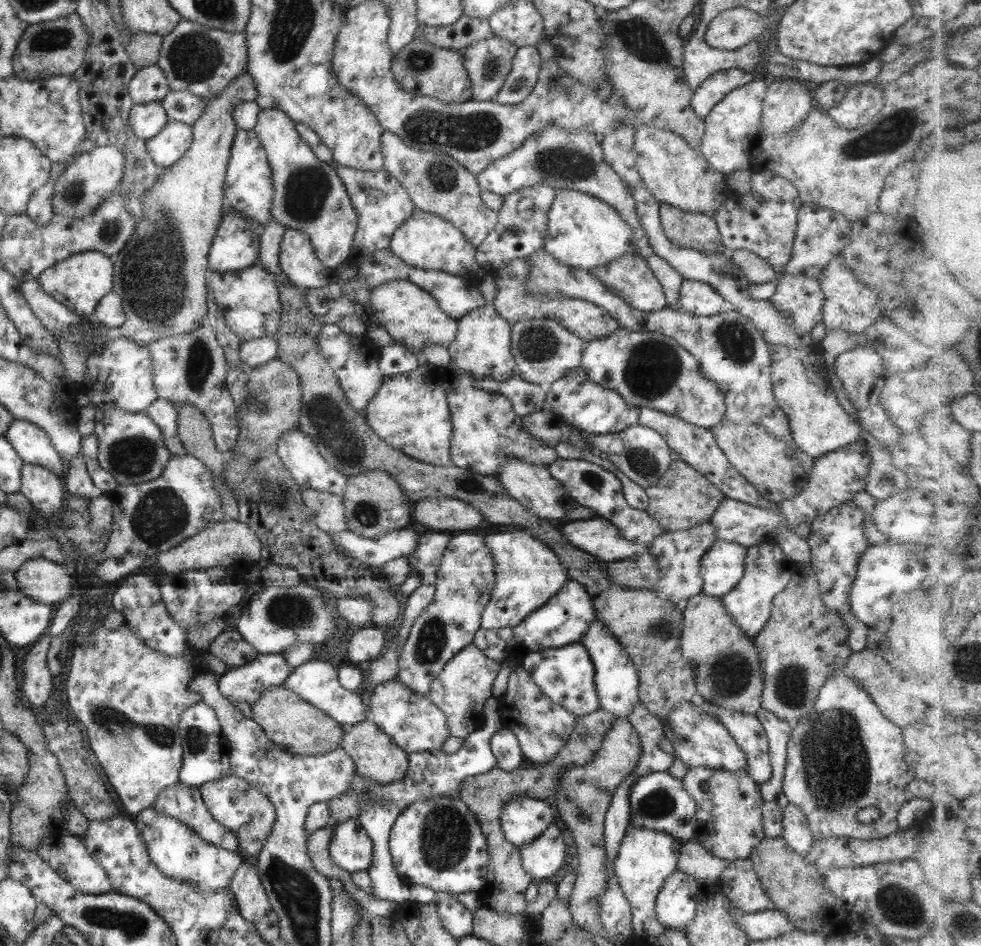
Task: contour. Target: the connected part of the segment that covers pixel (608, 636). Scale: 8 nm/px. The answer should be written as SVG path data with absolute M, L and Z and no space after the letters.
M596 618L584 633L581 643L586 647L595 668L595 687L602 710L618 719L630 716L639 704L639 676L636 665L630 660L627 650L615 639L615 636Z

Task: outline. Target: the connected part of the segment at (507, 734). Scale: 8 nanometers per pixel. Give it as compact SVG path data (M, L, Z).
M503 727L497 730L490 739L493 755L497 760L497 768L506 772L514 771L522 764L522 751L516 735Z

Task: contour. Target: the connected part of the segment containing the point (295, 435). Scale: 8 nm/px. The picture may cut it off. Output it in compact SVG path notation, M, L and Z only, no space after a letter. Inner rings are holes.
M291 429L282 434L278 441L276 453L298 486L332 493L340 497L345 493L349 476L330 466L318 452L313 440L302 434L299 429Z

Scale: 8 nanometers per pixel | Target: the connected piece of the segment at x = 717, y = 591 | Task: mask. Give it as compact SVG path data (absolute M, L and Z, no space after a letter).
M717 540L703 556L700 575L703 593L710 597L723 597L743 578L748 548L737 542Z

